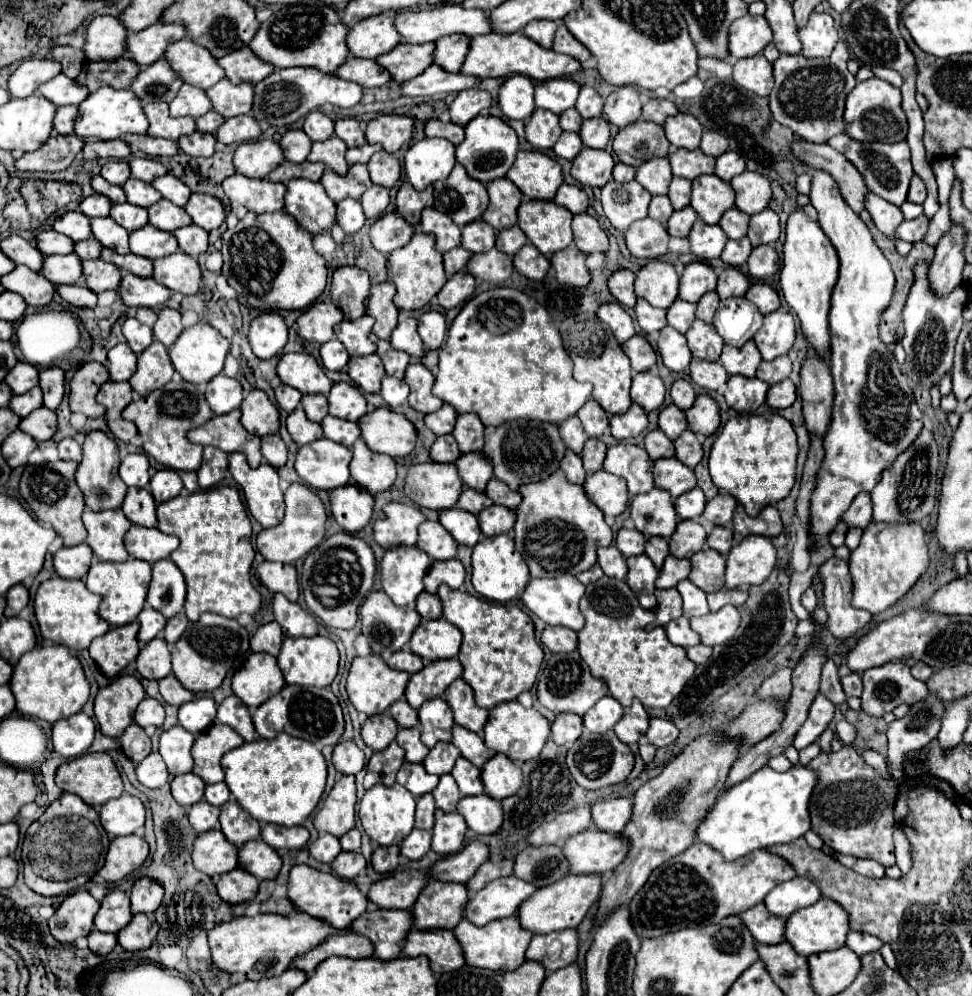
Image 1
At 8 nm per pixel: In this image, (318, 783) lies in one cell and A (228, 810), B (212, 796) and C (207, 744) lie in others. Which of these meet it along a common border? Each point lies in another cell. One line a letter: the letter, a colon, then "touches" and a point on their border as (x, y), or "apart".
A: touches (247, 811)
B: touches (228, 788)
C: touches (224, 755)

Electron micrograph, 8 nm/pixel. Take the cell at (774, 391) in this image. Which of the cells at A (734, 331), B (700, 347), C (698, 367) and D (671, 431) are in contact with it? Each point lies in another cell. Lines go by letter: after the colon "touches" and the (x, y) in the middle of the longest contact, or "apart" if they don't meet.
A: apart
B: apart
C: apart
D: apart

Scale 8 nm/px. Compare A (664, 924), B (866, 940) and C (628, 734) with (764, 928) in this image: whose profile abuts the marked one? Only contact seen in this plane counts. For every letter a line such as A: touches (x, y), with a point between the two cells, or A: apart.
A: touches (750, 907)
B: apart
C: apart

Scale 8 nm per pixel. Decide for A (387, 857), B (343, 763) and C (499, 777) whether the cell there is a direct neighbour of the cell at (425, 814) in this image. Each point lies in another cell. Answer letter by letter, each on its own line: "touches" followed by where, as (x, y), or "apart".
A: apart
B: apart
C: apart

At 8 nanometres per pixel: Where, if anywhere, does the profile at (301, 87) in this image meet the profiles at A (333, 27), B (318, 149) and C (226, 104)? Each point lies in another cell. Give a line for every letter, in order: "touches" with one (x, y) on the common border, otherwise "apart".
A: touches (306, 66)
B: apart
C: touches (253, 99)

